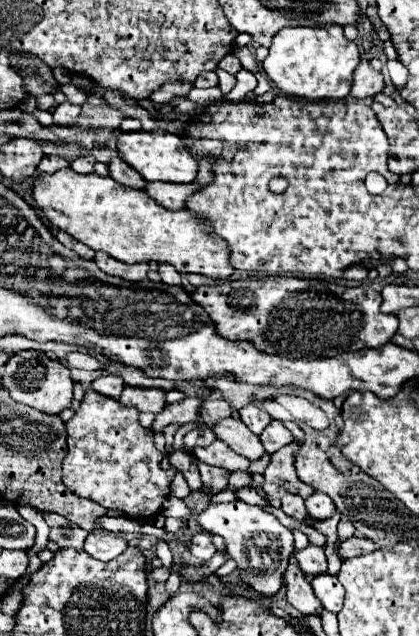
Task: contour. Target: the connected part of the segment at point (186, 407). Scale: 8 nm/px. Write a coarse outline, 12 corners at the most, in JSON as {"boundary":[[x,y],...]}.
{"boundary":[[200,397],[166,403],[152,429],[198,421]]}

